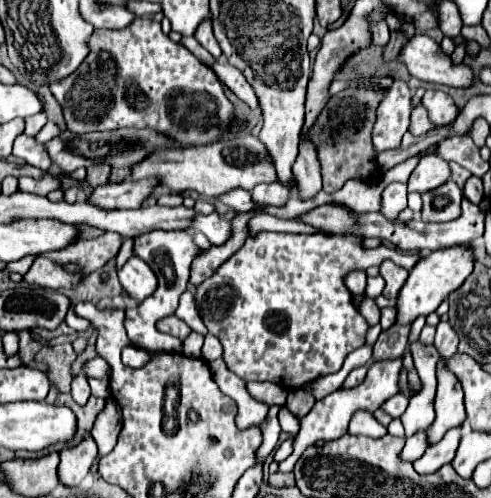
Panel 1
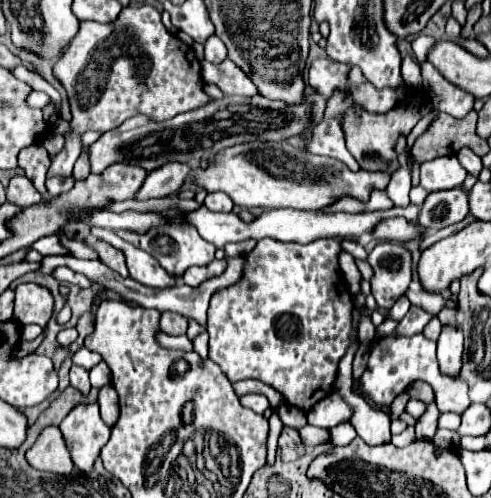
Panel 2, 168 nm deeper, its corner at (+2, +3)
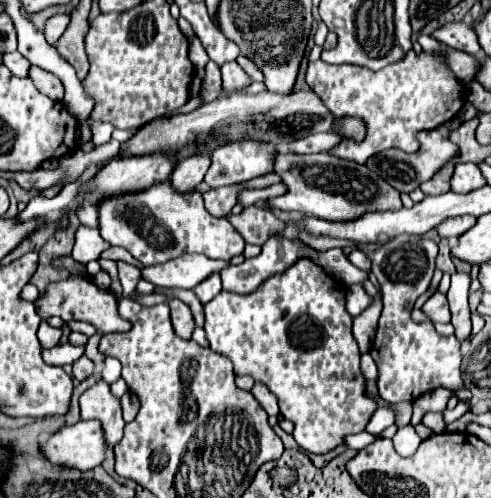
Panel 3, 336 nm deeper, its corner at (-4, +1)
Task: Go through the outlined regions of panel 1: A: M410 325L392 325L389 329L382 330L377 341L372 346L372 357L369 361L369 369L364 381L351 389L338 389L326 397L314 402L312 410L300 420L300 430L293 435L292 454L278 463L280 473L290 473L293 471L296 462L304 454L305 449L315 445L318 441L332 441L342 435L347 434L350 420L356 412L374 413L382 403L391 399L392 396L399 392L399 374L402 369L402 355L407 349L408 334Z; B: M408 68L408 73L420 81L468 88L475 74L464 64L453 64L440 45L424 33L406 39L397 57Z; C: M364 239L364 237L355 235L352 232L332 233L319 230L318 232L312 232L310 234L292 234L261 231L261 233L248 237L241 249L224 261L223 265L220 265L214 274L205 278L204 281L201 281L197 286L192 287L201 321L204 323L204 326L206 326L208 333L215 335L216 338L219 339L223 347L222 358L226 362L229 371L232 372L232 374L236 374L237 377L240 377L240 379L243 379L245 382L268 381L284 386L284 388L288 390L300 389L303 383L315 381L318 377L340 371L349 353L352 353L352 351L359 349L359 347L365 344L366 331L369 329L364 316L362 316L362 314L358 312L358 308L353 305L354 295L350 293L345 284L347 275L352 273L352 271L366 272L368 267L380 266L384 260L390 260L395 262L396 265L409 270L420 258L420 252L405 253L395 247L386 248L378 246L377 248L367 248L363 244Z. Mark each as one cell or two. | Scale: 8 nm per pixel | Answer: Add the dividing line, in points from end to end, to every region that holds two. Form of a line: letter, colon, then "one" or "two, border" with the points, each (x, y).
A: two, border (401, 358), (377, 360), (369, 364)
B: one
C: one

